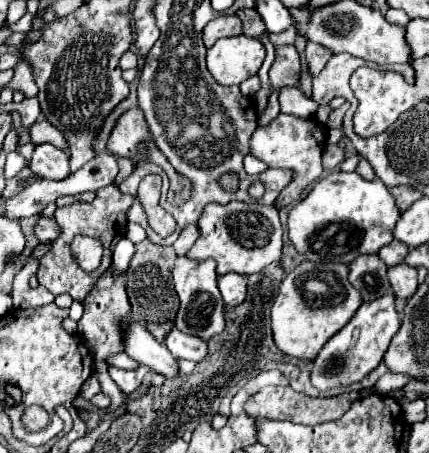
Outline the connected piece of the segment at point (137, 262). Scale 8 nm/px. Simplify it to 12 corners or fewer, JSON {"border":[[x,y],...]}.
{"border":[[150,240],[126,272],[132,320],[164,342],[180,300],[176,252]]}

